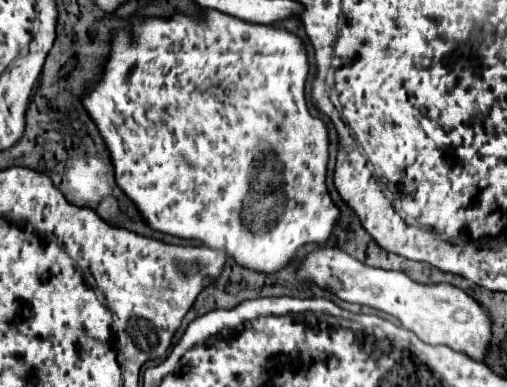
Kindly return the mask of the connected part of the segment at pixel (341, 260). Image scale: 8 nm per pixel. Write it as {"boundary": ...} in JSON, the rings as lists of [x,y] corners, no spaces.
{"boundary":[[[319,249],[309,253],[299,267],[299,277],[333,291],[343,301],[369,305],[397,317],[405,329],[413,331],[429,345],[447,345],[467,357],[485,363],[491,345],[491,319],[485,309],[463,289],[449,283],[423,285],[403,271],[385,271],[369,267],[341,249]]]}

